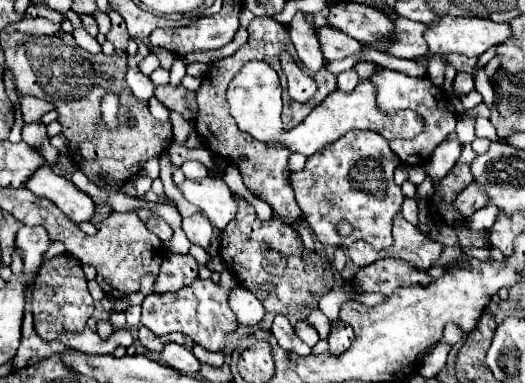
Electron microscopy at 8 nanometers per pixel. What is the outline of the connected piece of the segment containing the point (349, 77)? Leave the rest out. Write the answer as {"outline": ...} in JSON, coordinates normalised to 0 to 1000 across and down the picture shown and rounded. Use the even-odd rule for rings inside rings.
{"outline":[[[672,180],[642,196],[642,227],[646,227],[650,238],[661,238],[661,243],[665,243],[665,238],[676,232],[680,217],[684,217],[684,196],[680,196]]]}

